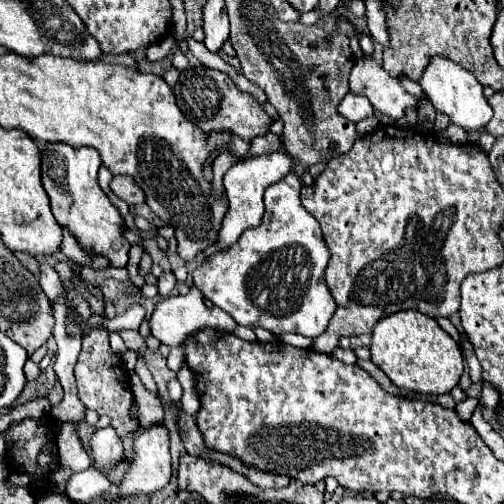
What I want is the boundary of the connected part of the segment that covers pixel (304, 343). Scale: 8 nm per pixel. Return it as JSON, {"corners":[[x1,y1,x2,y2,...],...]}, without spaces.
{"corners":[[288,333,288,335,282,335,280,339,282,339,284,343,288,343,288,345,292,345,292,347,300,347,300,349,310,349,310,347,312,347,312,339,302,337,302,335]]}

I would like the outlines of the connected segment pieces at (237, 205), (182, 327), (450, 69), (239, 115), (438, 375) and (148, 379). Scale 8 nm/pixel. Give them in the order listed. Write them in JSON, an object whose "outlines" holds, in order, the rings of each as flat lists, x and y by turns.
{"outlines":[[[272,153,272,155,260,155,260,157,252,157,246,161,236,163,234,167,228,169,228,173,224,175,224,189,228,195,228,211,224,215,224,223,220,227,220,239,216,243,212,243,212,247,208,247,208,251,204,251,204,263,220,253,226,251,228,247,236,245,236,239,240,239,240,235,246,229,258,227,262,223,262,215,264,215,264,203,262,203,262,195,266,191,266,187,270,187,272,183,280,181,292,167,294,159,286,153]],[[192,287,188,295,164,297,156,305,156,309,154,309,154,313,152,313,152,317,150,317,148,323,150,323,152,337,156,337,160,343,164,343,168,347,182,345,188,339,188,335,194,335,196,329,220,329,220,331,232,333,238,327,238,323,230,315,226,315,224,311,220,311,218,307,208,309,204,305,204,293,200,289,196,289,196,287]],[[432,59,422,73,420,87,424,89,428,101,436,107,436,111,446,113,454,125,460,125,466,131,482,131,492,119,492,107,488,105,488,99,482,93,482,85,474,77,474,73,456,63,450,63,448,59]],[[202,65,188,67,184,73,180,73,180,81,174,87,174,95,184,117,196,127,200,127,206,135,214,131,232,131,242,141,250,143,250,139,254,139,256,135,268,133,272,125,272,119,264,113,260,103,250,93,242,93,230,81,230,77,218,69]],[[400,311,380,319,372,331,370,353,372,361,390,377,394,385,416,393,450,393,464,373,460,345,436,323,436,319,420,311]],[[139,357,137,359,135,371,146,389,152,393,156,393,160,397,160,393,158,391,154,378,147,368,145,360,142,357]]]}

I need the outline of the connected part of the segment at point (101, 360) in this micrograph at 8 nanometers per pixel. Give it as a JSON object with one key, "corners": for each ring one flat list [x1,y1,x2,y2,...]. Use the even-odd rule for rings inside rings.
{"corners":[[92,331,88,337,84,337,82,353,74,367,74,373,76,373,78,397,86,409,94,409,98,415,108,415,112,419,112,427,118,431,118,435,130,433,132,427,136,431,136,423,132,425,132,421,128,417,128,409,132,403,132,391,128,387,130,379,128,379,122,359,112,353,106,331]]}

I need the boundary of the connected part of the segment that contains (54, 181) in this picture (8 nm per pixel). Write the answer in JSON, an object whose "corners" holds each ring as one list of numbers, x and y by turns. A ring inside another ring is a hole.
{"corners":[[48,143,46,151,42,151,42,185,50,197,56,221,78,237,80,247,108,257,112,261,112,267,126,267,130,243,120,241,120,247,114,249,114,241,122,239,124,221,98,185,100,165,100,155,96,155,92,147,74,149,68,147,68,143]]}

